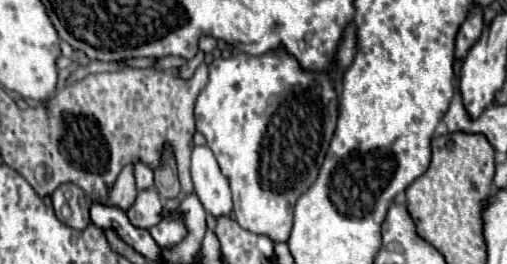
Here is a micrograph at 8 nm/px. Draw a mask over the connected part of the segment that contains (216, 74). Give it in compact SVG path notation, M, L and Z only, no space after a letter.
M269 52L263 56L237 54L231 58L215 58L209 64L209 84L195 102L195 124L207 138L207 146L213 150L223 176L229 180L233 214L241 228L269 236L275 244L287 242L287 234L291 234L291 210L299 194L303 194L303 190L315 182L315 174L319 174L337 114L337 92L331 76L303 72L297 60L287 52Z

